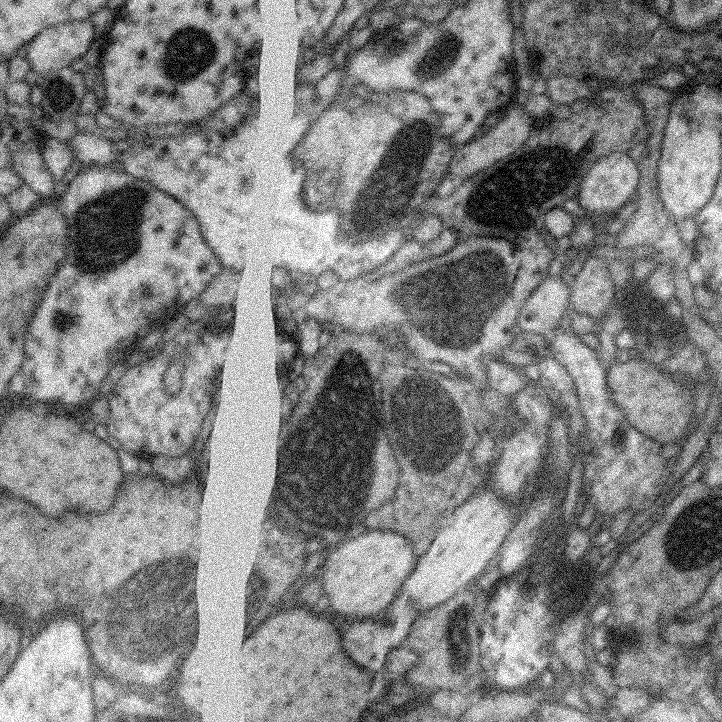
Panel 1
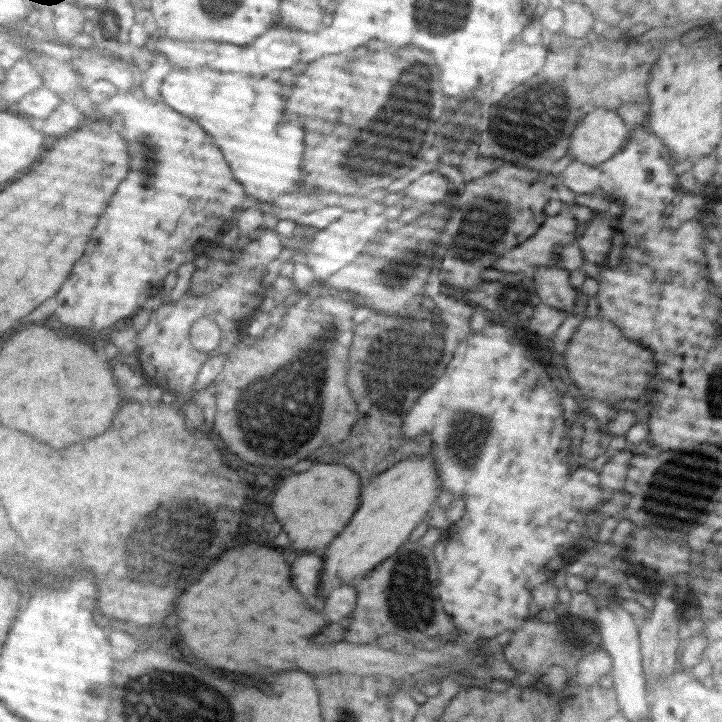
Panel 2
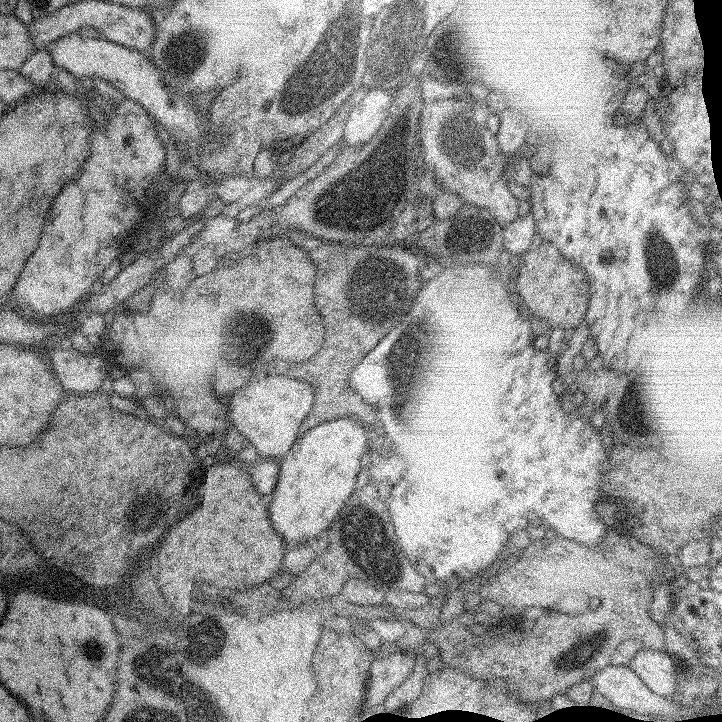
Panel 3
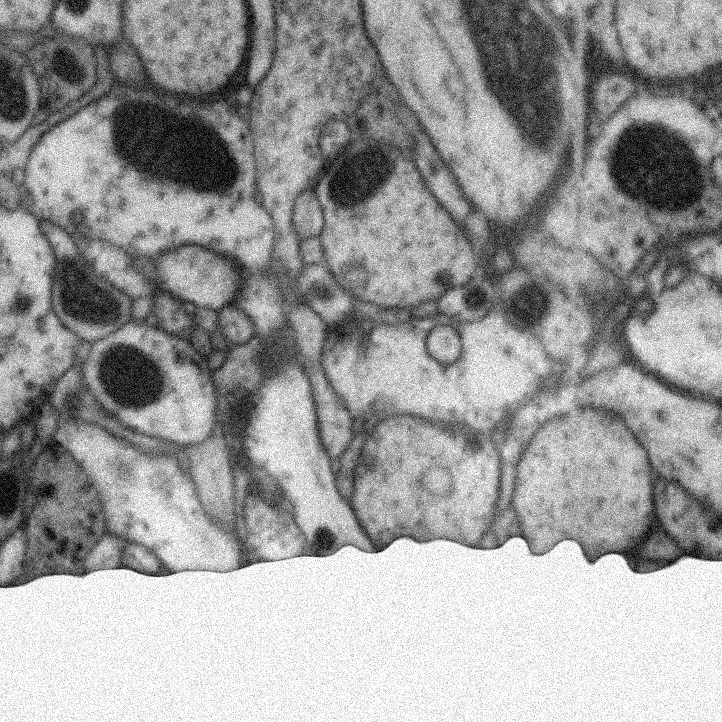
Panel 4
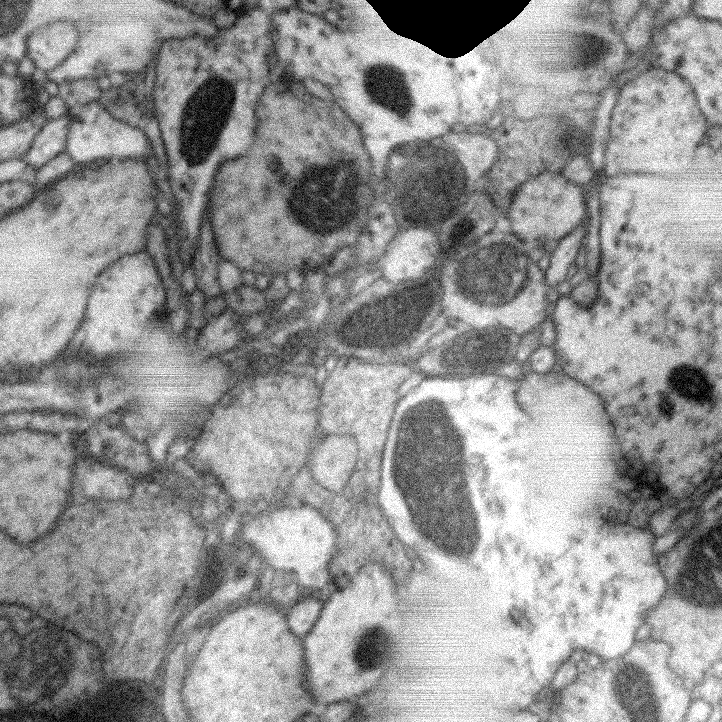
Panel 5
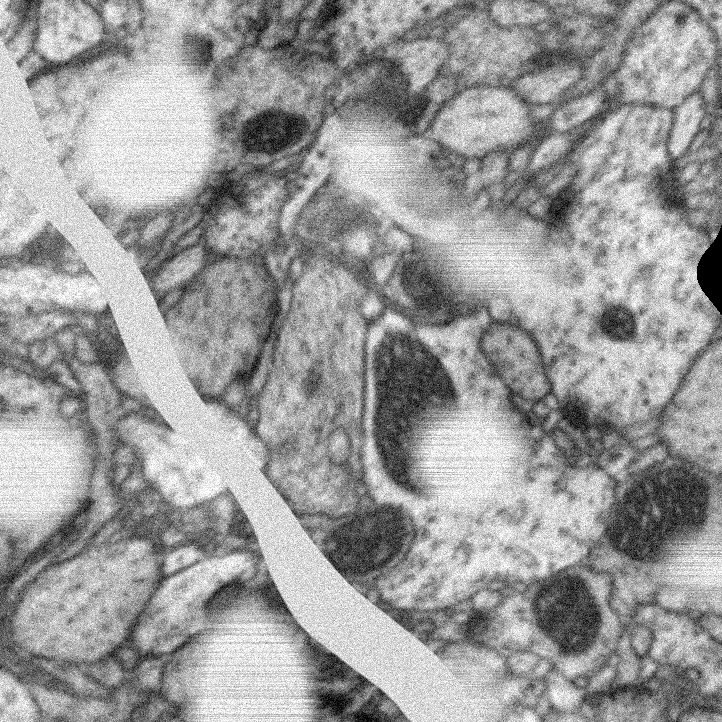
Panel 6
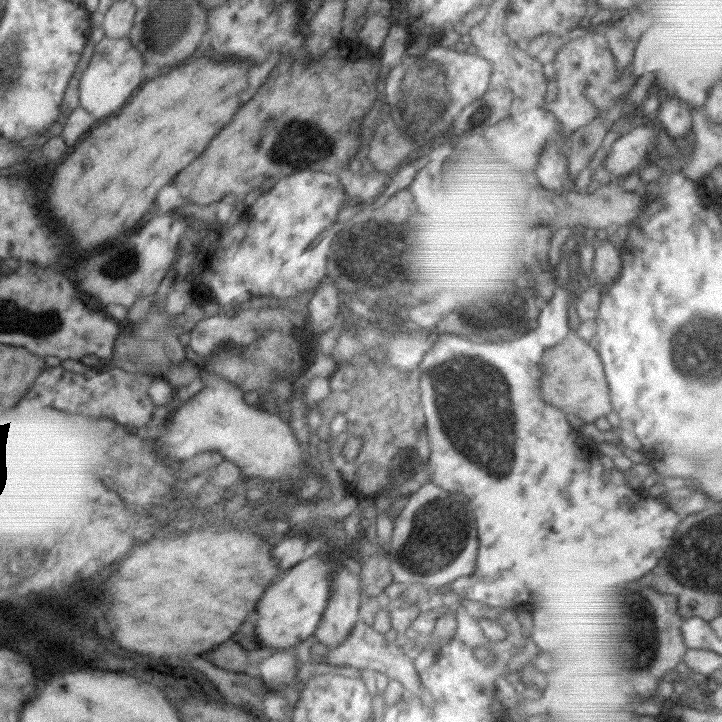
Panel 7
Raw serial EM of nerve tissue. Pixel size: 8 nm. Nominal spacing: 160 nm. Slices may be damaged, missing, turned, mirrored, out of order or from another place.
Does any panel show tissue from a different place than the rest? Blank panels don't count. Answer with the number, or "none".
4

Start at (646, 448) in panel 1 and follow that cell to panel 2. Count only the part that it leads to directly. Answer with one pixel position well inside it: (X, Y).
(552, 283)

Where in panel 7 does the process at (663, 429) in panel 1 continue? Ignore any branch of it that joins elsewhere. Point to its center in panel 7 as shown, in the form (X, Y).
(573, 379)

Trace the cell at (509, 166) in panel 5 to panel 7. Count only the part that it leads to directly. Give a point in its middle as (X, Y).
(525, 78)

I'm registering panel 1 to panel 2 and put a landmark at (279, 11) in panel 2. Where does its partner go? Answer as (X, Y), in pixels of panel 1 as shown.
(236, 74)

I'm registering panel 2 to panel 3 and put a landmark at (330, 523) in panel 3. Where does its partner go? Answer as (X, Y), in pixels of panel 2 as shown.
(365, 583)

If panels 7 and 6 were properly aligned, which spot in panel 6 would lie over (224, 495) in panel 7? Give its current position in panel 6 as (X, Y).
(115, 506)

